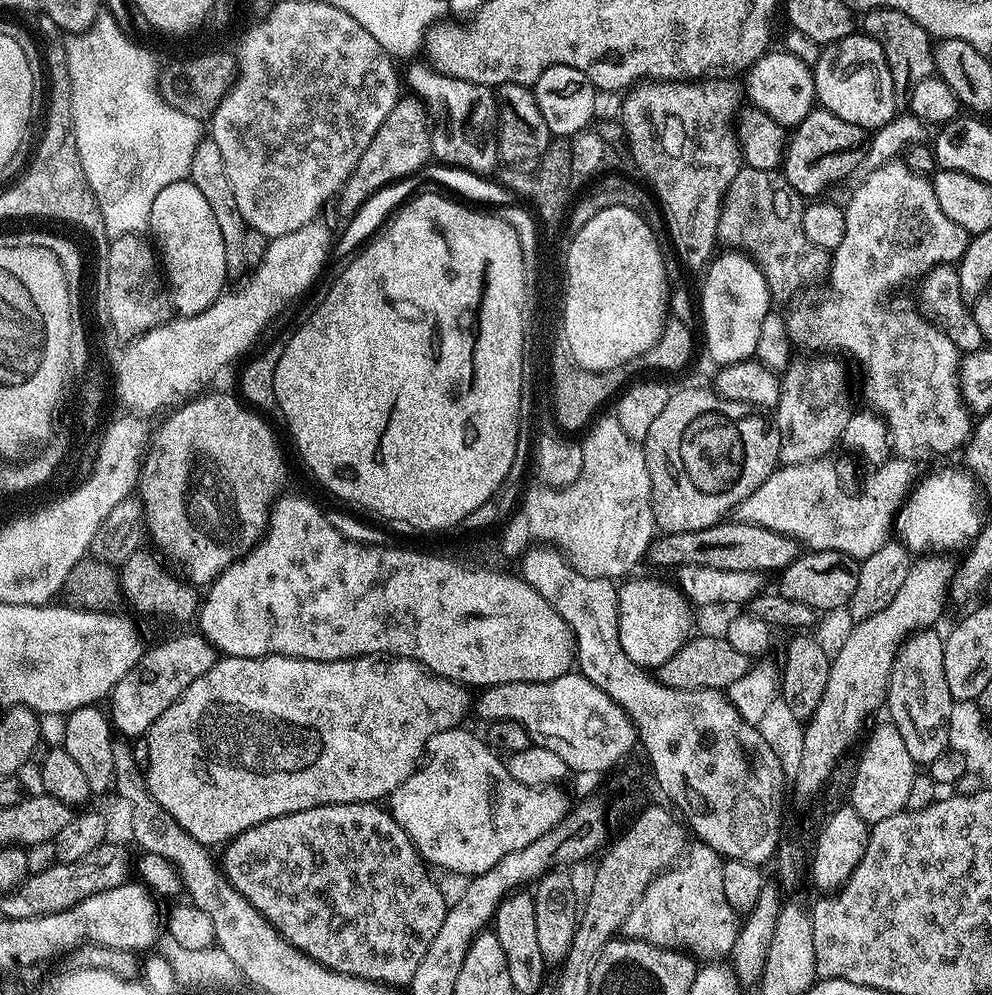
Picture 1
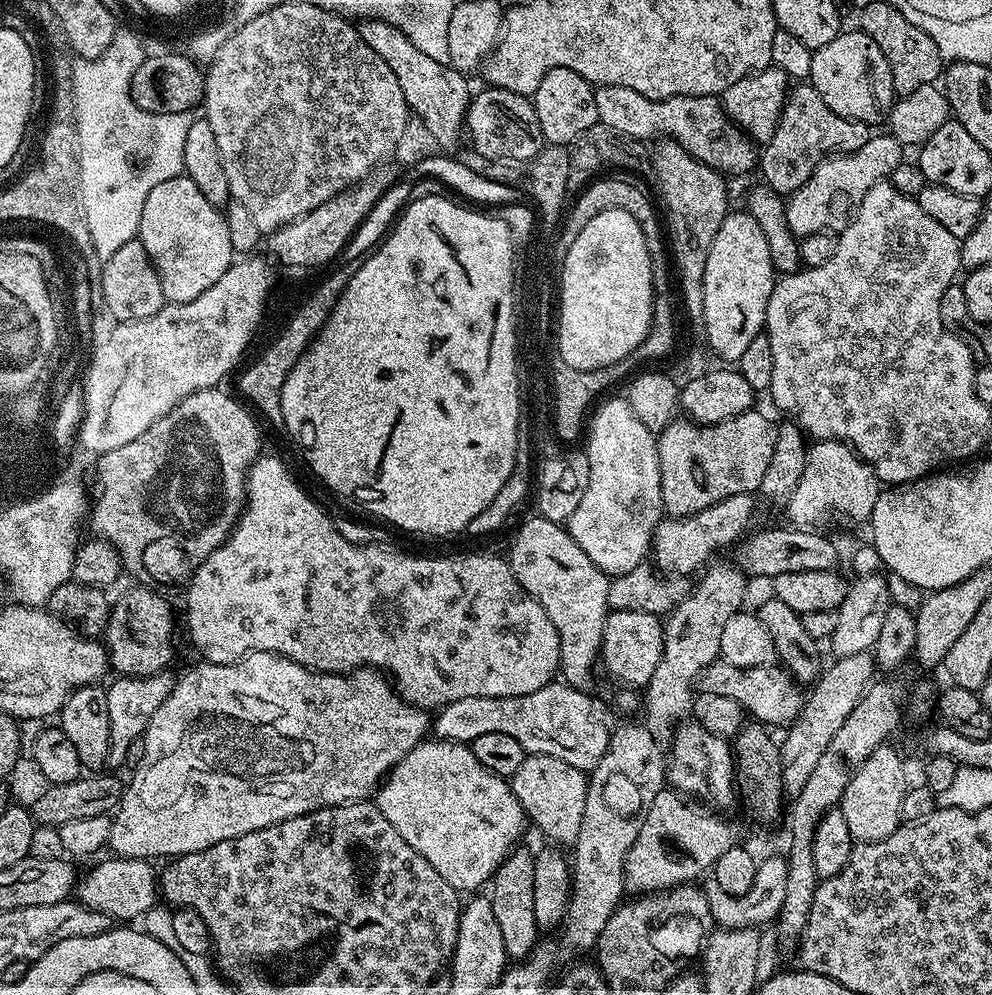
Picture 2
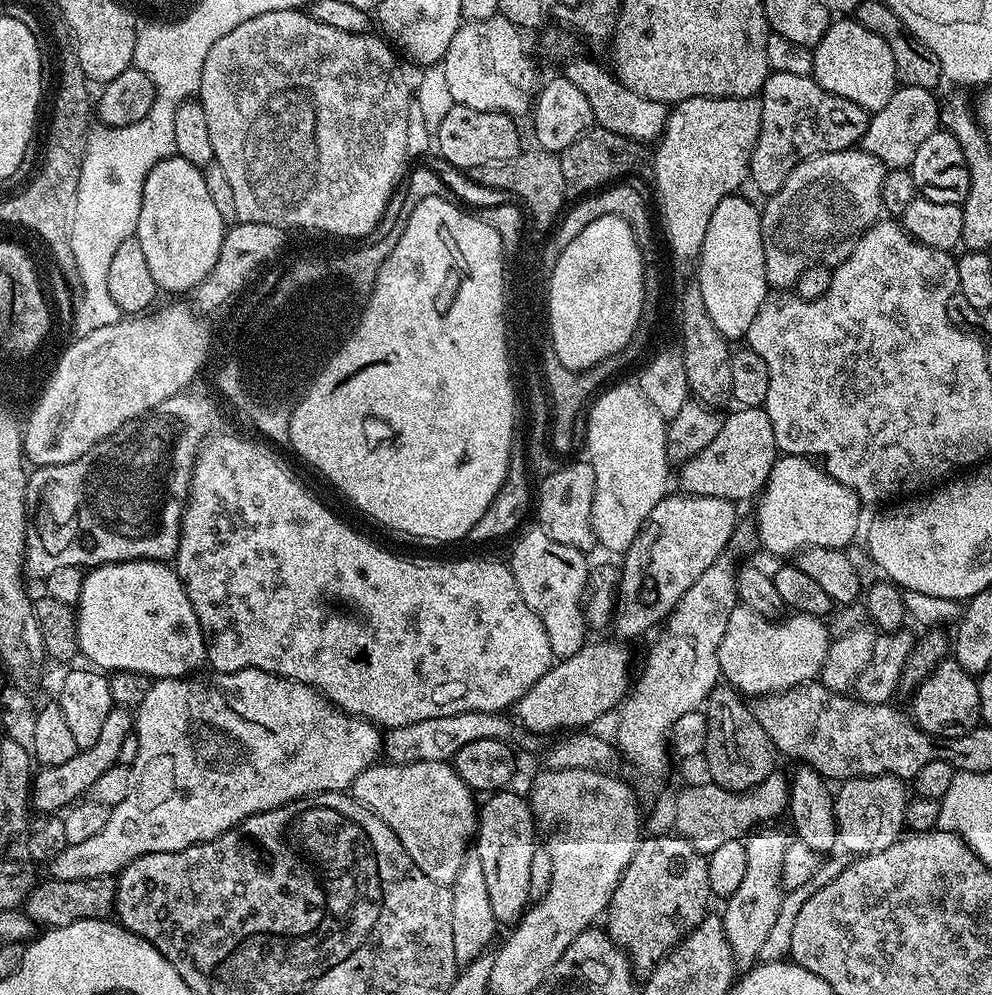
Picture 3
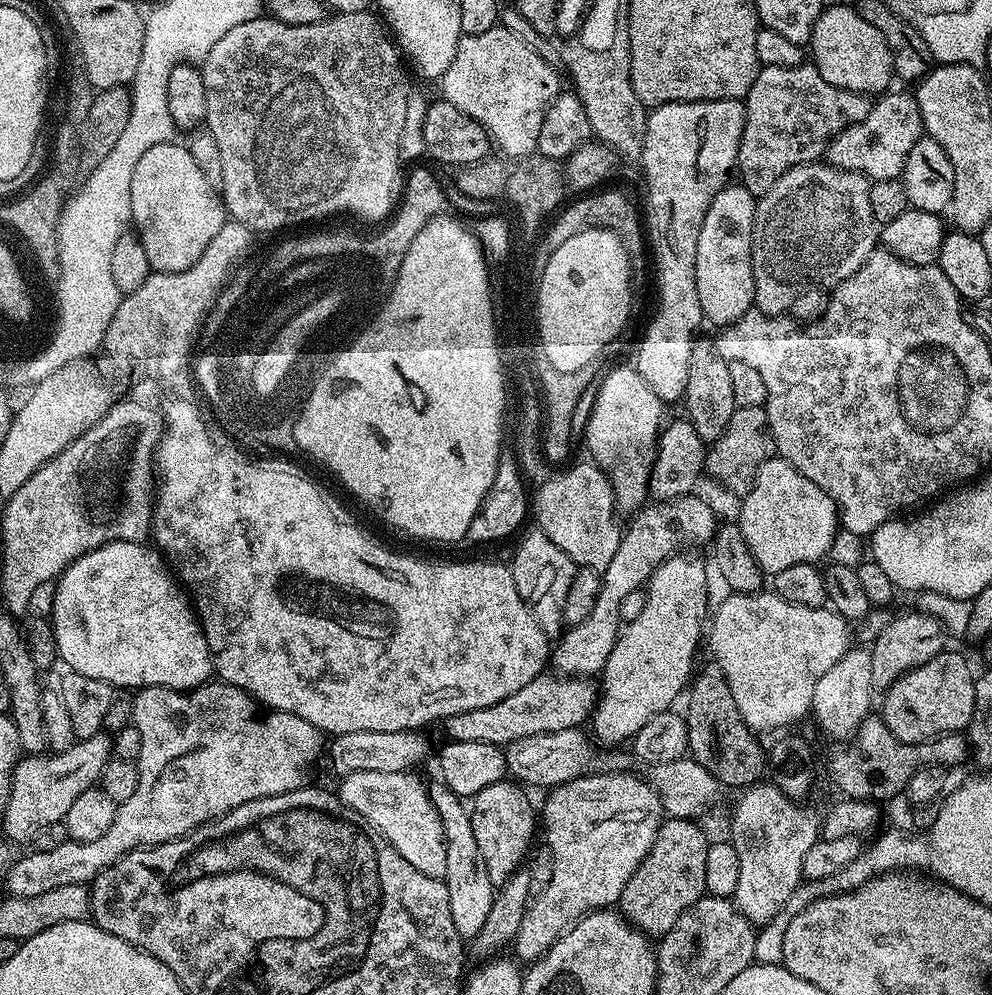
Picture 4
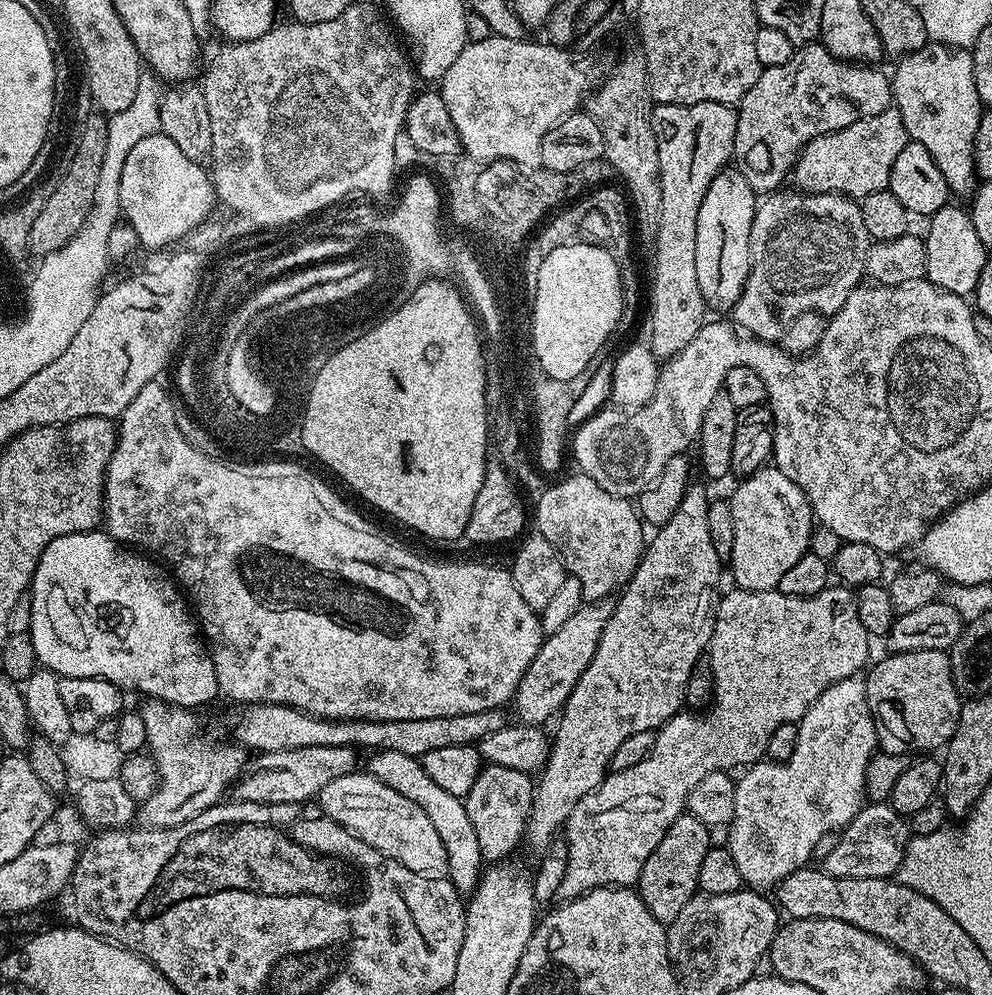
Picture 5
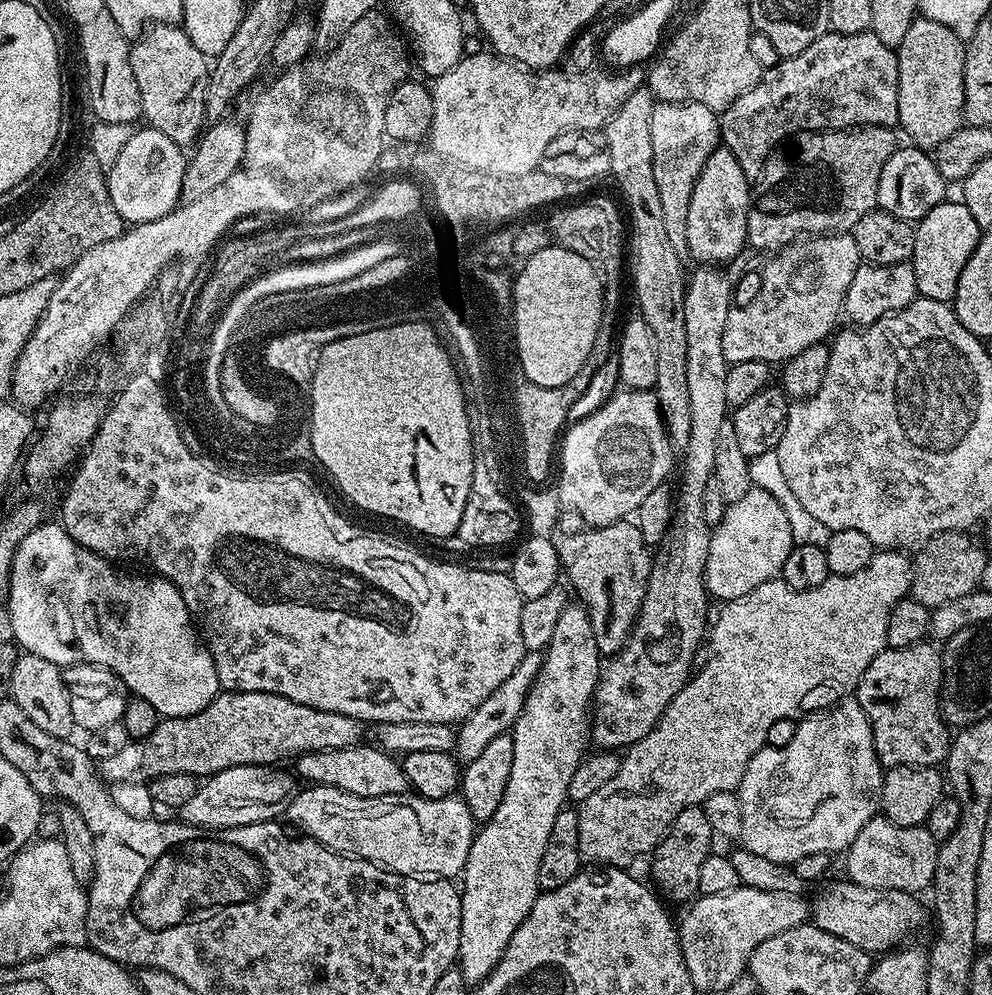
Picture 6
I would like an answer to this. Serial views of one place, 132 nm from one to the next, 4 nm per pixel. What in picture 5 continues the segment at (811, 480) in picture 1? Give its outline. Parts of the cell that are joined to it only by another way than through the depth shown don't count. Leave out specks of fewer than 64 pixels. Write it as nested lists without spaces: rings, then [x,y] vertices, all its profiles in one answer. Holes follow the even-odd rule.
[[[605,598],[595,602],[585,602],[558,630],[547,633],[544,645],[534,654],[534,662],[522,674],[522,682],[514,697],[516,704],[515,719],[521,724],[533,726],[547,725],[547,720],[557,715],[563,708],[578,678],[590,666],[590,658],[594,658],[594,650],[598,650],[598,642],[602,638],[602,630],[612,616],[614,604]]]

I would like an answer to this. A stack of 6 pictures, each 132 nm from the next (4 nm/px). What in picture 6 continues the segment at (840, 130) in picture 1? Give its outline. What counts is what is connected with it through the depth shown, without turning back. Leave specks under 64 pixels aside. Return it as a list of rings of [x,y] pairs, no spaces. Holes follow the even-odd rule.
[[[829,30],[822,38],[810,42],[802,54],[785,56],[773,68],[763,69],[760,81],[719,113],[718,119],[723,147],[738,158],[742,174],[755,182],[768,157],[797,132],[851,130],[870,124],[895,125],[898,121],[898,58],[893,48],[886,46],[886,42],[870,30],[858,34]]]

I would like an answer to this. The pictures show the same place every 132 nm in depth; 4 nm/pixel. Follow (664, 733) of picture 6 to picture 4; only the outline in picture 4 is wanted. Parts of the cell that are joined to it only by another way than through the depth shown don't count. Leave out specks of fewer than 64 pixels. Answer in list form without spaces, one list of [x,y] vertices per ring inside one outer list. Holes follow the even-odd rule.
[[[771,590],[728,594],[717,608],[715,605],[706,632],[706,644],[712,647],[711,659],[721,668],[729,683],[741,718],[757,734],[787,729],[784,728],[787,724],[802,719],[804,715],[807,717],[818,678],[822,678],[830,666],[837,664],[847,654],[853,640],[849,621],[831,607],[794,606]],[[605,772],[580,776],[547,793],[548,801],[542,808],[542,836],[548,839],[546,850],[552,856],[552,877],[541,892],[531,897],[522,926],[514,941],[515,959],[520,962],[531,962],[545,956],[550,946],[562,933],[573,928],[588,912],[608,910],[619,901],[626,882],[638,870],[656,841],[666,813],[660,803],[660,795],[655,787],[644,780],[639,780],[632,772]]]

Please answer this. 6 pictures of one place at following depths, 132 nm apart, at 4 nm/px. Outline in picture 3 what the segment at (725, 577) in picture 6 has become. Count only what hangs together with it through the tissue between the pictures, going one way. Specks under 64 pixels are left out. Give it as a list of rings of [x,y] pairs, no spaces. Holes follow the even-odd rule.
[[[784,454],[777,458],[759,500],[760,506],[754,513],[756,533],[760,535],[759,547],[784,556],[780,558],[791,557],[810,546],[847,549],[855,541],[852,539],[856,531],[862,528],[860,497],[806,456]]]

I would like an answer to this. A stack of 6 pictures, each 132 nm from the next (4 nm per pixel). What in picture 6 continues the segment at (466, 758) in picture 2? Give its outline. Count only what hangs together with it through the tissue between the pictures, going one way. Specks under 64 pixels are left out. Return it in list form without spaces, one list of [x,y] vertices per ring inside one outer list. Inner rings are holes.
[[[325,784],[301,787],[288,803],[286,816],[297,824],[295,827],[303,835],[318,841],[332,852],[368,860],[372,864],[379,864],[381,868],[387,868],[389,872],[421,878],[459,877],[466,866],[472,838],[478,828],[477,821],[473,820],[466,802],[459,795],[441,800],[427,800],[415,794],[362,798]]]

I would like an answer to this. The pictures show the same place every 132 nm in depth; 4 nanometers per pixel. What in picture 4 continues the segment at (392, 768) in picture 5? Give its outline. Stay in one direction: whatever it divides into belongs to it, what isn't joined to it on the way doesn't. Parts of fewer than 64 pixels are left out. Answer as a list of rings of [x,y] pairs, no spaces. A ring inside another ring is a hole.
[[[436,782],[436,785],[428,788],[428,797],[432,799],[434,810],[442,822],[442,834],[446,842],[446,874],[443,881],[450,898],[450,918],[454,918],[454,930],[458,930],[460,937],[471,942],[476,939],[478,930],[482,930],[490,915],[494,886],[486,871],[486,862],[478,851],[469,805],[442,782]]]

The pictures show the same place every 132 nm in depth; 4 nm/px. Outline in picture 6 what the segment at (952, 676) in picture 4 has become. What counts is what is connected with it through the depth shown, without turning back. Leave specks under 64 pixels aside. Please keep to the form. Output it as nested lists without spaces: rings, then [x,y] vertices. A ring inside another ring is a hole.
[[[921,642],[914,646],[906,646],[905,648],[885,648],[878,654],[878,658],[874,658],[874,662],[870,662],[870,666],[866,666],[866,674],[862,674],[859,684],[856,686],[854,699],[862,706],[862,710],[866,714],[866,718],[872,727],[872,741],[876,744],[876,754],[880,757],[880,763],[885,769],[897,768],[905,764],[906,766],[918,766],[919,768],[931,768],[940,766],[947,761],[948,745],[950,743],[950,728],[944,718],[944,713],[940,711],[940,685],[944,682],[944,661],[941,653],[931,648],[933,645],[928,642]]]

